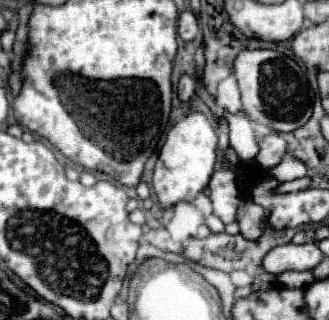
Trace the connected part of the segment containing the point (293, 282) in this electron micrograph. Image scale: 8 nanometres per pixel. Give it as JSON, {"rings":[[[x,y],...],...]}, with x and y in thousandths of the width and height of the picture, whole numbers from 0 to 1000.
{"rings":[[[933,844],[933,850],[860,850],[842,863],[842,881],[866,900],[927,900],[951,881],[951,856]]]}

